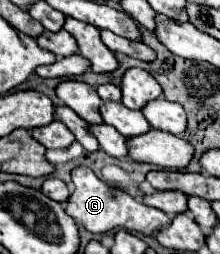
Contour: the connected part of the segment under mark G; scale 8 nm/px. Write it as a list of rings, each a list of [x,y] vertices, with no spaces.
[[[77,167],[73,169],[73,183],[75,191],[65,201],[65,211],[75,219],[77,225],[83,225],[91,233],[105,233],[109,229],[127,229],[127,231],[139,231],[143,235],[155,235],[163,225],[171,223],[169,215],[153,209],[137,199],[133,199],[129,193],[125,193],[119,187],[107,185],[89,167]]]

